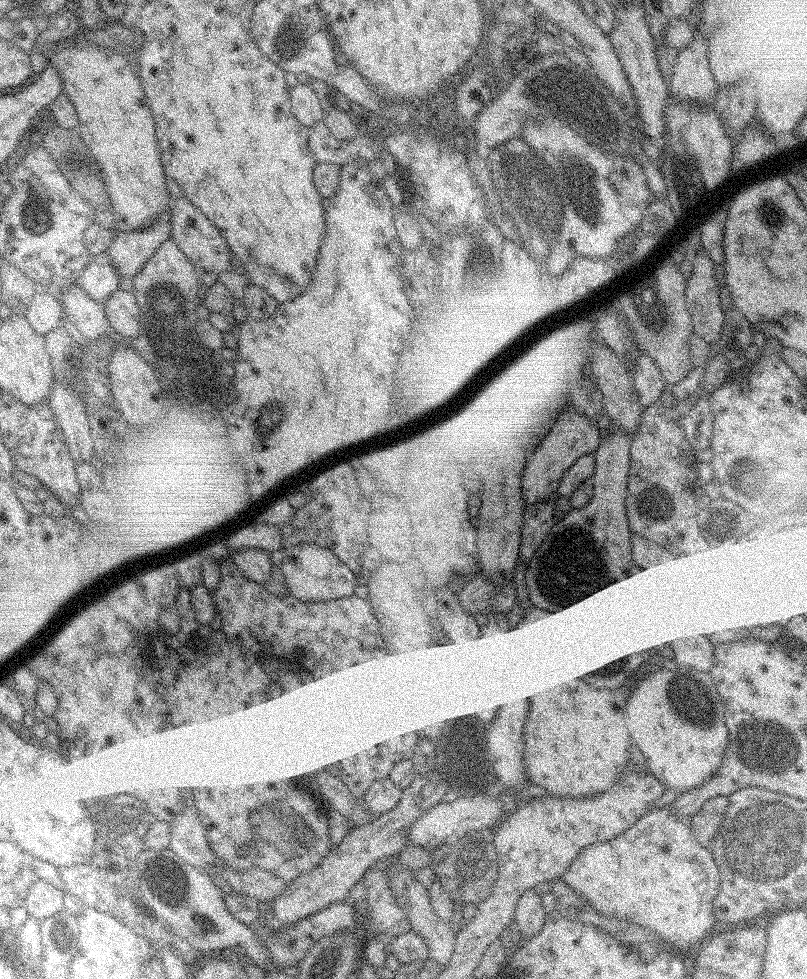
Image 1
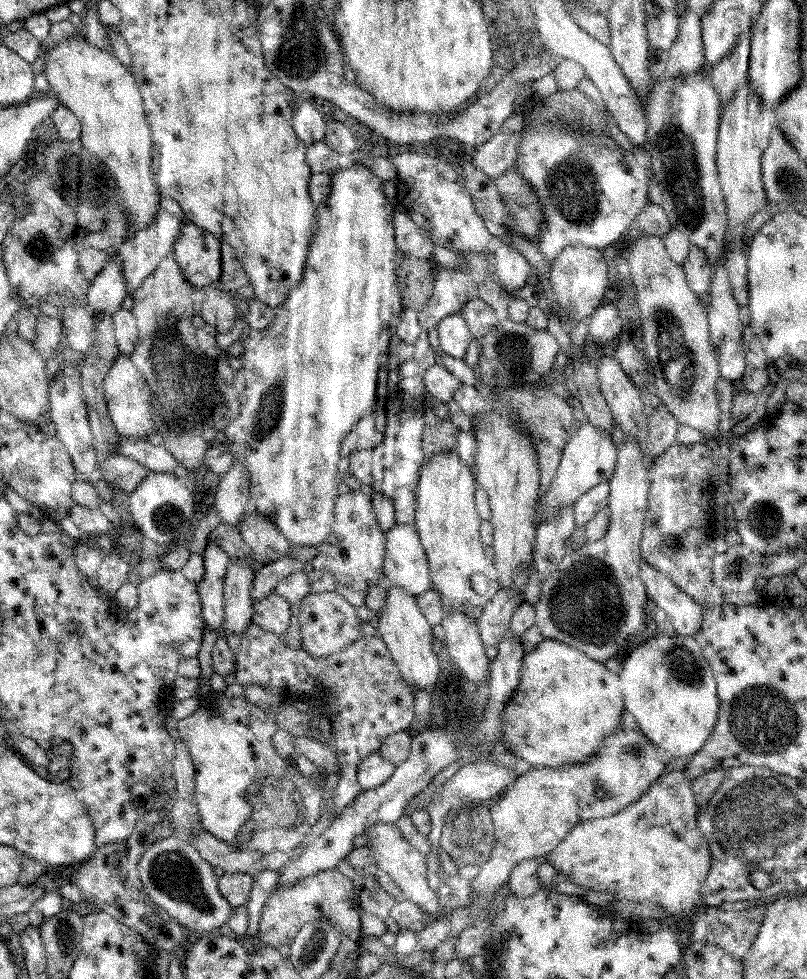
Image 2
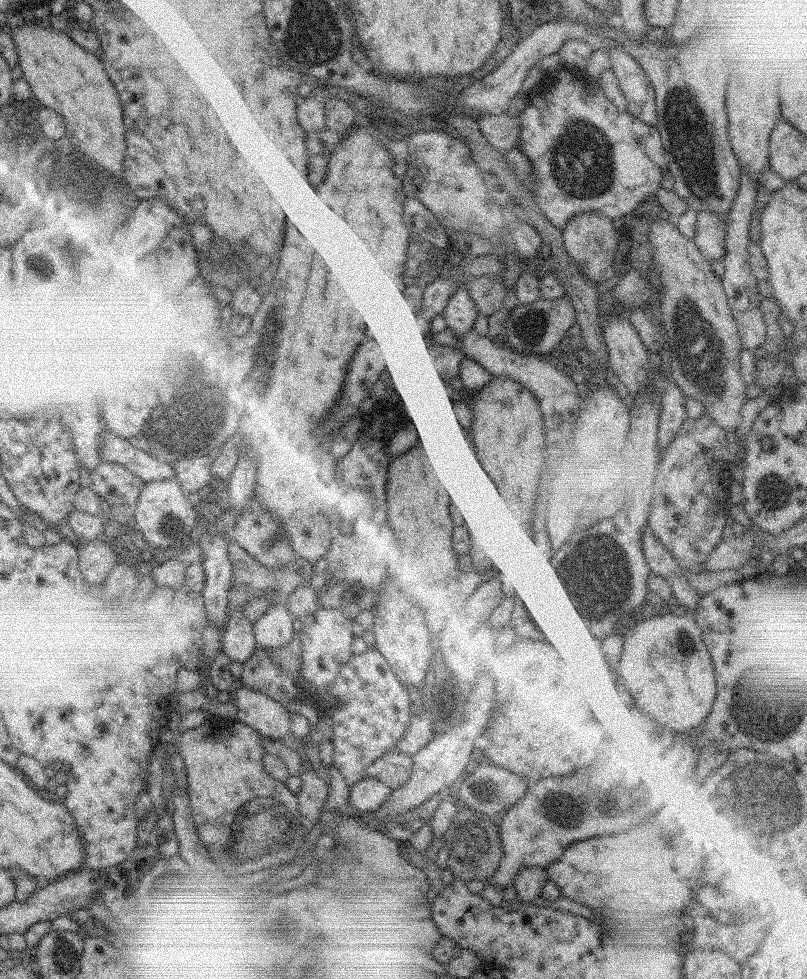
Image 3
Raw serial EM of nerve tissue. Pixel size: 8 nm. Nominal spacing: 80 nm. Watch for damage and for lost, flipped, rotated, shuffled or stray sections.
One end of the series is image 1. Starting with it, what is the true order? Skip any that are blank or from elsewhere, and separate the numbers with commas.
1, 2, 3

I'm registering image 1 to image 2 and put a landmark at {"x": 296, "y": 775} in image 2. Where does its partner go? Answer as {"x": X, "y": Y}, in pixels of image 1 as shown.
{"x": 302, "y": 802}

